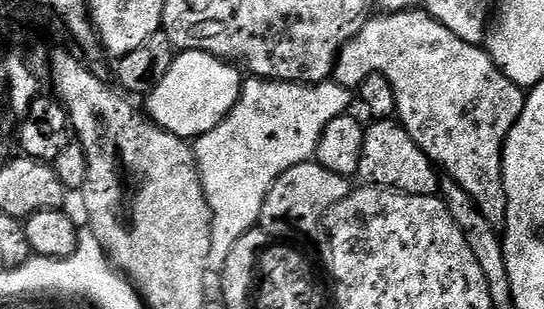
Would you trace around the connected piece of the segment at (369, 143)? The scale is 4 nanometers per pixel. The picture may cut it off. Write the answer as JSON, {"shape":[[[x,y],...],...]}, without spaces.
{"shape":[[[376,119],[364,131],[362,163],[358,174],[365,186],[389,189],[391,193],[434,197],[440,192],[441,174],[432,160],[414,143],[414,139],[396,119]]]}

